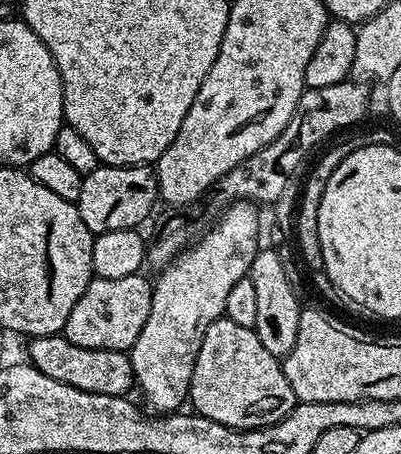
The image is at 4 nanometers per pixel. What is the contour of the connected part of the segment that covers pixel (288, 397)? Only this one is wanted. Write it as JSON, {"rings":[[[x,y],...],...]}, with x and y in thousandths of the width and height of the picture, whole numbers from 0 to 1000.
{"rings":[[[564,700],[536,705],[514,727],[469,868],[496,914],[576,943],[688,934],[743,888],[723,841],[713,841],[706,800],[643,753],[638,725],[594,718]]]}

